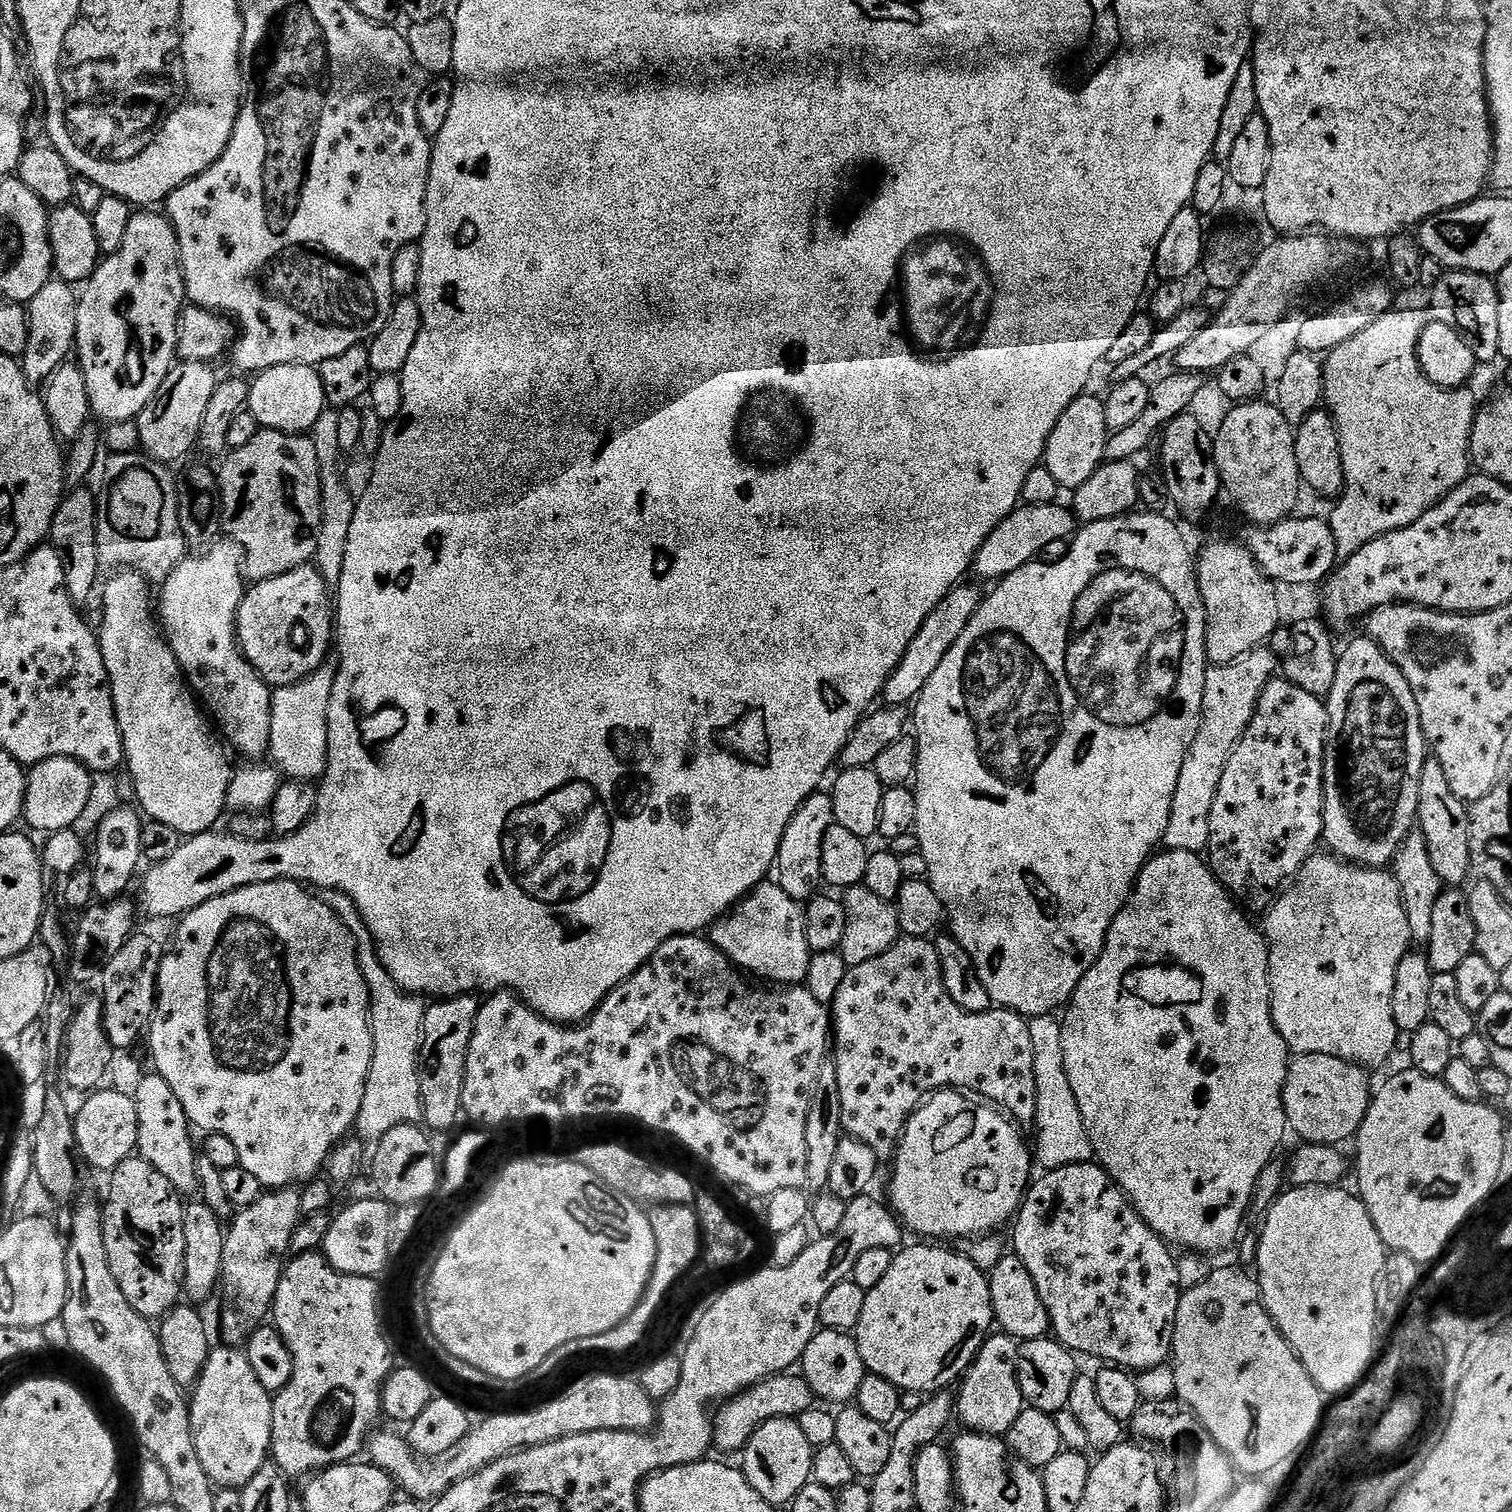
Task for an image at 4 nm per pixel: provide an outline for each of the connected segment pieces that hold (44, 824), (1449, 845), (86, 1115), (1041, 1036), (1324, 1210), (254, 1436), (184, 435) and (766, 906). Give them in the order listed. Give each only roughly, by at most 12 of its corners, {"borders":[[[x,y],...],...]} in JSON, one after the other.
{"borders":[[[72,756],[31,765],[23,815],[34,833],[76,828],[93,773]],[[1425,759],[1419,833],[1437,878],[1463,885],[1472,868],[1469,805],[1442,762]],[[93,1091],[75,1113],[76,1148],[111,1170],[136,1152],[129,1093]],[[1029,1019],[1041,1169],[1089,1163],[1061,1019]],[[1344,1186],[1289,1187],[1254,1276],[1321,1393],[1377,1355],[1386,1249]],[[213,1347],[190,1392],[220,1488],[269,1463],[272,1396],[247,1351]],[[211,363],[166,374],[135,421],[154,460],[180,460],[198,444],[218,383]],[[762,883],[711,925],[737,968],[805,983],[804,908]]]}

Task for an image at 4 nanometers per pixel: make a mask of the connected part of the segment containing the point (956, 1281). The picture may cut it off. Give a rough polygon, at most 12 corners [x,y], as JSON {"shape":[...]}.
{"shape":[[928,1242],[867,1289],[854,1339],[905,1392],[955,1385],[993,1331],[988,1277]]}

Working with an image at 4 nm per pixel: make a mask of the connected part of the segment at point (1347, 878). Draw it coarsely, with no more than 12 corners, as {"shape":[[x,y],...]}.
{"shape":[[1309,856],[1267,909],[1289,1053],[1373,1070],[1414,941],[1391,871]]}

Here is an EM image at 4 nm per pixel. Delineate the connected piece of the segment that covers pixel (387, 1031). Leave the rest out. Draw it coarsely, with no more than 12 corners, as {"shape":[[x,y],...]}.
{"shape":[[362,914],[339,917],[372,999],[372,1065],[355,1131],[423,1117],[426,1004],[390,978]]}

